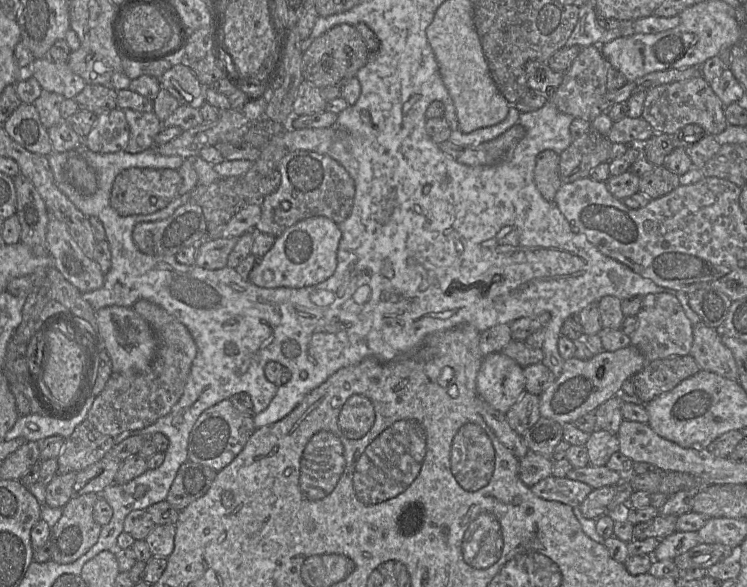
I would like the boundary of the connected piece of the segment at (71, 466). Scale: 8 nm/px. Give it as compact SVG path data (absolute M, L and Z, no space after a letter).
M88 420L65 439L57 457L58 474L80 472L103 459L115 445L114 438L100 433Z

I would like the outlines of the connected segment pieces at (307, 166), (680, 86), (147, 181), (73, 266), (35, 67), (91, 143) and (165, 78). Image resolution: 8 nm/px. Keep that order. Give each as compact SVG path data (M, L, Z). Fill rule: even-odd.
M291 151L280 161L277 168L281 175L279 188L260 199L261 218L254 231L275 237L297 222L316 216L324 216L336 224L350 214L354 202L355 185L348 172L326 154L313 151Z
M702 74L686 81L664 84L648 90L641 118L650 124L656 134L668 135L673 135L683 127L694 124L702 127L708 135L716 136L722 133L729 125L722 102Z
M130 168L116 176L110 205L121 216L152 214L164 209L178 196L181 184L182 178L177 170Z
M55 217L48 221L46 249L53 267L82 293L103 286L105 274L99 265L84 254L67 227Z
M47 57L34 59L23 71L35 78L43 91L60 94L65 99L75 99L87 84L67 63L57 63Z
M115 108L97 115L90 133L82 139L82 148L100 154L124 151L129 136L125 114L123 110Z
M175 64L157 79L160 87L166 89L180 105L199 109L206 103L204 87L189 64Z

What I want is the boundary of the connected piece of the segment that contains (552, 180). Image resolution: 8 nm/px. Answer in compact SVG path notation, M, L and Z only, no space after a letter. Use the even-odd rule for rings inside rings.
M551 150L537 155L534 181L537 189L547 201L555 201L556 193L562 186L559 176L560 156Z

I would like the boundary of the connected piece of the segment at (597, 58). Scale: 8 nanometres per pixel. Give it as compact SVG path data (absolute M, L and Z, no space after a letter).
M588 46L581 49L571 67L564 73L563 81L555 94L549 98L557 109L574 118L593 121L600 115L600 99L608 92L606 87L607 63L599 47Z

